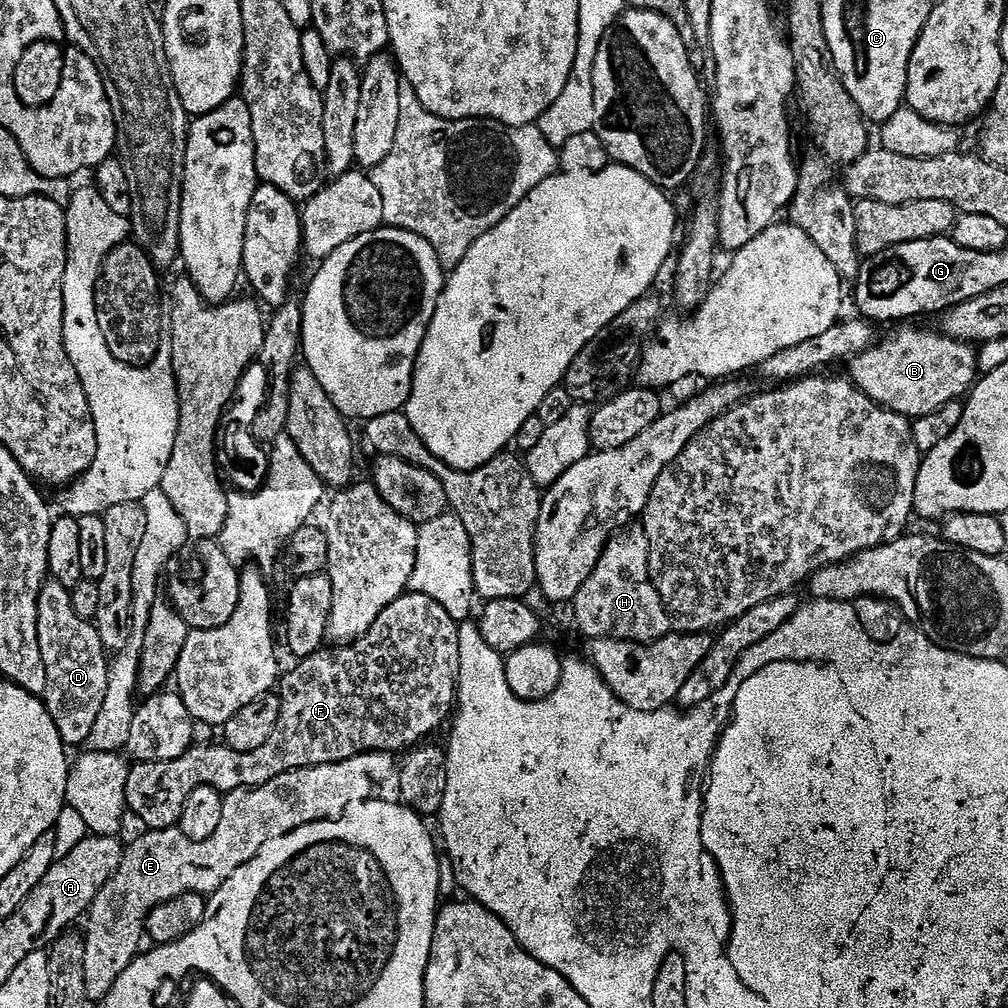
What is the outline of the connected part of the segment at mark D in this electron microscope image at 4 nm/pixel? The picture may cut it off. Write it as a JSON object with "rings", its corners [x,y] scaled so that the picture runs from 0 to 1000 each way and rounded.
{"rings":[[[54,574],[45,576],[40,583],[38,637],[46,662],[46,685],[42,693],[47,706],[66,741],[81,740],[86,737],[105,690],[109,655],[94,618],[74,608],[70,586]]]}

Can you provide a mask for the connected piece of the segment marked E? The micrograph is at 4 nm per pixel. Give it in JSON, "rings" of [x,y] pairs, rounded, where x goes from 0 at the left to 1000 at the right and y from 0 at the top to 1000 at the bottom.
{"rings":[[[361,746],[357,750],[343,752],[342,755],[331,756],[325,759],[313,759],[311,762],[292,763],[291,766],[276,768],[271,774],[265,774],[263,778],[256,778],[248,782],[234,782],[222,790],[220,800],[220,815],[216,815],[216,823],[208,827],[200,835],[192,835],[185,831],[185,827],[179,825],[178,820],[156,821],[144,824],[144,829],[139,829],[131,838],[127,837],[123,842],[123,849],[116,865],[111,868],[100,882],[97,883],[90,901],[85,906],[87,913],[87,925],[82,926],[85,938],[85,986],[88,993],[98,994],[110,982],[113,974],[121,966],[121,962],[134,952],[140,943],[139,932],[143,933],[144,917],[147,907],[155,897],[163,896],[167,892],[173,892],[182,885],[196,885],[209,887],[215,885],[266,833],[274,833],[305,817],[311,817],[316,813],[331,813],[348,800],[358,798],[370,789],[369,786],[385,769],[390,769],[390,751],[384,746]]]}

